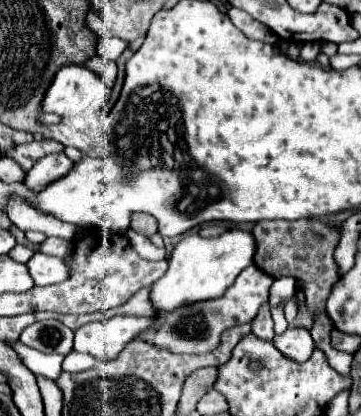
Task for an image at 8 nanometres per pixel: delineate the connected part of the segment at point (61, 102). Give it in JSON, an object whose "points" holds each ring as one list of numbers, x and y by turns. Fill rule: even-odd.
{"points":[[67,64,55,74,43,100,43,112,55,112,61,116,71,116,85,108,101,112,107,98,109,88,99,74,79,64]]}

